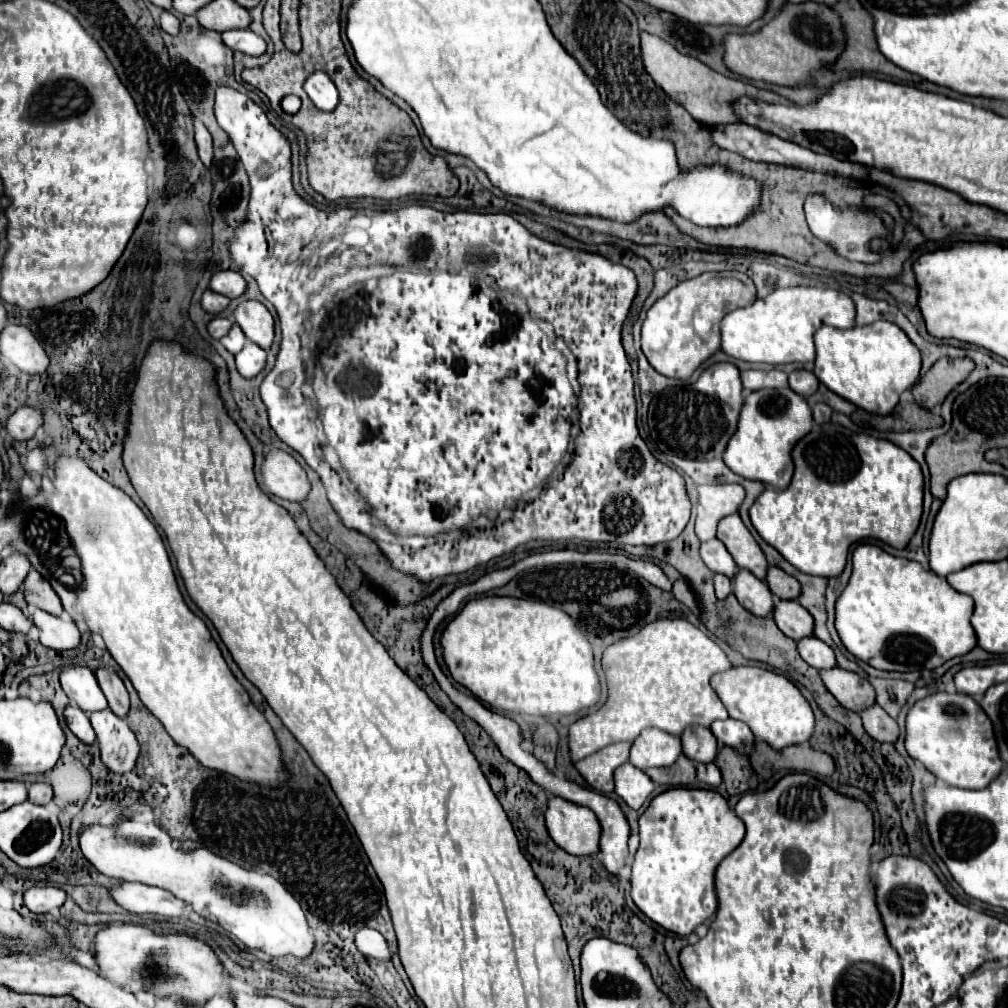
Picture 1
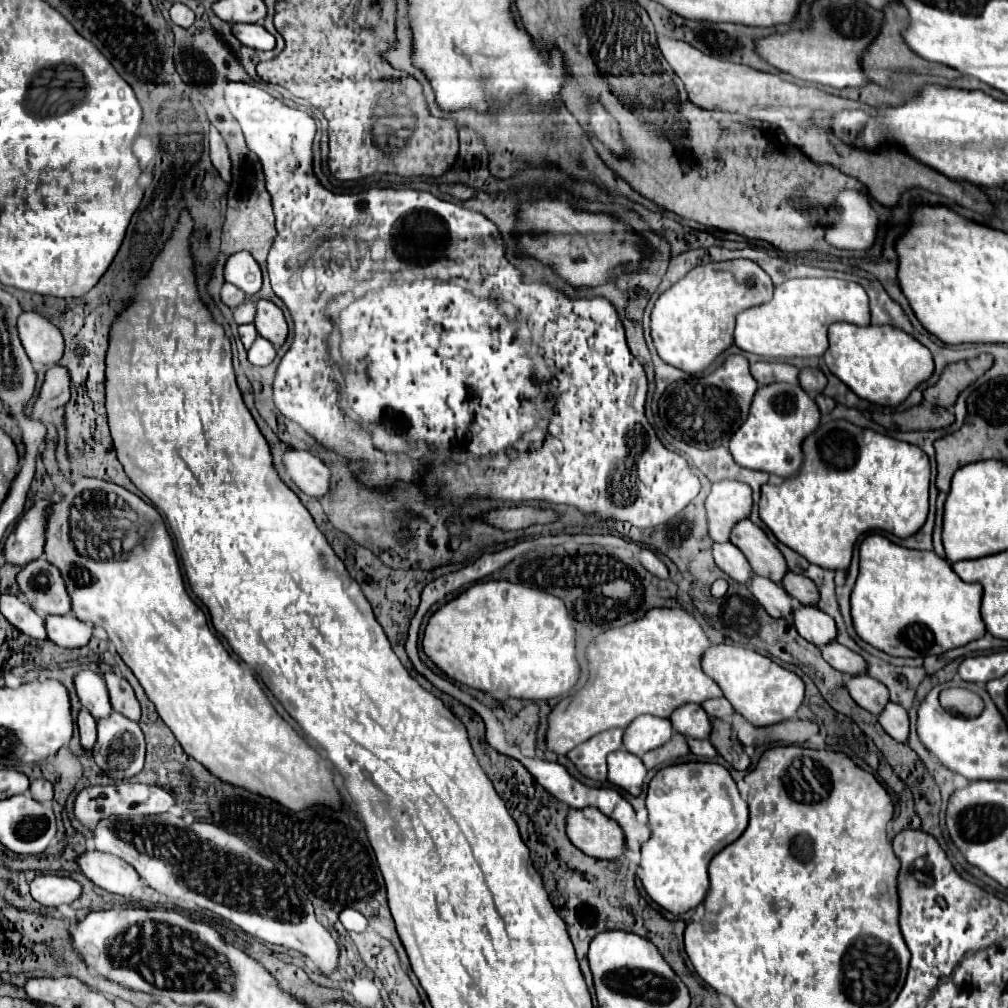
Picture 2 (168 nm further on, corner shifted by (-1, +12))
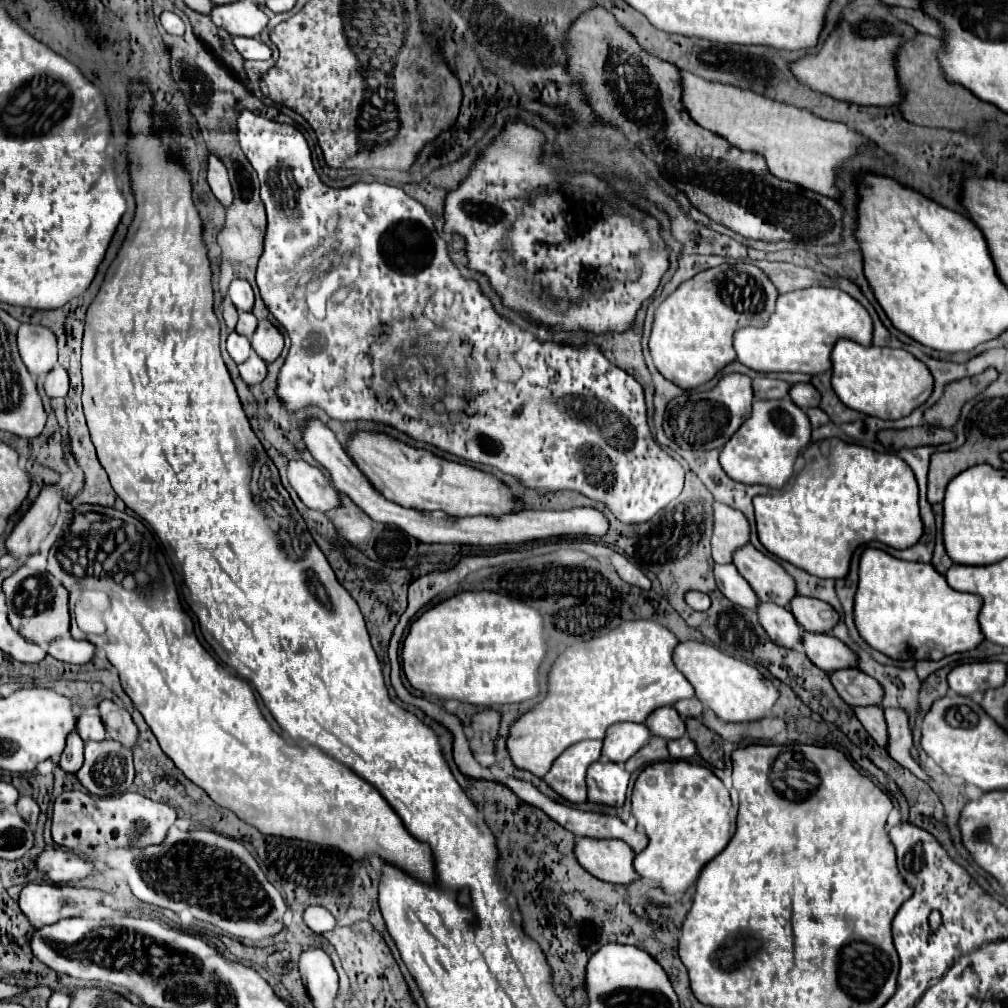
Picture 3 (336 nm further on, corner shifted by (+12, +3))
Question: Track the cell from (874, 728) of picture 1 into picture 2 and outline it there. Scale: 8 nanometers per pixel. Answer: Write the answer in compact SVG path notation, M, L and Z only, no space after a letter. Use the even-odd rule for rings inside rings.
M889 702L881 714L877 714L877 720L881 728L895 740L907 742L909 736L909 720L907 720L907 710L901 708L899 704Z

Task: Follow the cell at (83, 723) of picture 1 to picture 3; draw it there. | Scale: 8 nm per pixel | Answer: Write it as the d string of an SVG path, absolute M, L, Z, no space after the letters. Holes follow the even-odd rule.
M74 731L68 735L68 741L66 741L66 749L62 751L62 757L60 757L60 767L66 771L66 773L78 773L80 765L84 763L84 753L82 753L82 739L80 735Z

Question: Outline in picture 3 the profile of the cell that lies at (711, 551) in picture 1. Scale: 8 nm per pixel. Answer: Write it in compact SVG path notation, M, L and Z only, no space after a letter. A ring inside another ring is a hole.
M716 565L714 567L716 585L720 585L720 591L736 605L742 605L746 609L756 609L760 599L754 593L754 589L748 585L748 581L738 573L734 565Z

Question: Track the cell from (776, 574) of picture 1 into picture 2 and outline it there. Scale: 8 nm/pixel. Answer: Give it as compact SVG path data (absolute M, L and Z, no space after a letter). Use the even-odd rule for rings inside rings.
M787 572L781 580L781 586L785 588L785 592L789 596L793 596L795 600L799 600L801 604L809 604L815 606L817 604L817 586L803 574L795 574L795 572Z

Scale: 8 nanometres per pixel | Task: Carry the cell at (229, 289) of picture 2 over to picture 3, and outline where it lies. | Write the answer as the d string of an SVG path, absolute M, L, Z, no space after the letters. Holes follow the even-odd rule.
M226 301L226 303L224 303L222 313L224 313L226 327L228 327L228 329L234 329L234 327L236 327L236 321L238 321L238 311L236 311L234 303L232 303L232 301Z

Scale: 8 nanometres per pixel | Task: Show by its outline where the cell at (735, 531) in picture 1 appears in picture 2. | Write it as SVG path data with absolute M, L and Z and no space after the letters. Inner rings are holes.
M749 518L739 520L731 528L731 542L745 554L755 574L765 576L773 582L781 582L787 572L787 564L783 554L773 546L767 534L755 526Z

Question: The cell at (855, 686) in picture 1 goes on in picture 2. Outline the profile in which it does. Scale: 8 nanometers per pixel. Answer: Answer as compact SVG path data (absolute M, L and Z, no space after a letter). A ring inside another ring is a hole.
M867 672L849 676L845 680L845 688L849 690L851 698L871 714L879 714L881 708L889 702L889 692L883 682L869 676Z

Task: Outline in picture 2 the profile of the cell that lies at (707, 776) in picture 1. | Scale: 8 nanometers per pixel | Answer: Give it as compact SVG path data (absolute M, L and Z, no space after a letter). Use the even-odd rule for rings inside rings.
M687 740L689 742L689 748L691 748L691 752L695 754L695 756L699 756L699 758L705 758L705 760L713 760L715 756L717 756L717 752L715 752L715 748L711 746L711 742L709 740Z

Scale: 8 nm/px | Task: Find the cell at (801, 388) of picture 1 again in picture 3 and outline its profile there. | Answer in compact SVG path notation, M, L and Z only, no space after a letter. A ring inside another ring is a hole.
M796 383L790 389L790 397L796 405L800 405L800 409L810 409L810 407L818 407L820 405L820 393L812 383Z

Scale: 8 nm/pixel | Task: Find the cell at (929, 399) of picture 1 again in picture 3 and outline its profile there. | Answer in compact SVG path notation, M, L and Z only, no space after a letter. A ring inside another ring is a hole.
M986 369L980 375L950 383L944 391L944 397L932 409L928 409L924 413L924 421L934 427L954 427L956 421L960 419L960 411L962 411L964 403L974 399L996 379L998 379L998 371Z

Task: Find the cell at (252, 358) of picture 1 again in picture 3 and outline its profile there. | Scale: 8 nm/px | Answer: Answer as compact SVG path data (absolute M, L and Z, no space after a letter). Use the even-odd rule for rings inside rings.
M252 353L252 357L248 357L248 361L240 363L238 369L240 369L240 375L246 381L246 385L258 385L266 377L266 363L256 353Z

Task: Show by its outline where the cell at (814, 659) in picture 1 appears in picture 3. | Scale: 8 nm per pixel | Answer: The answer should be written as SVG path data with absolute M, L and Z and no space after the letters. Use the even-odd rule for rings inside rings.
M842 669L836 673L830 673L830 681L836 687L838 695L850 707L880 705L884 699L882 685L870 675L862 673L860 669Z

